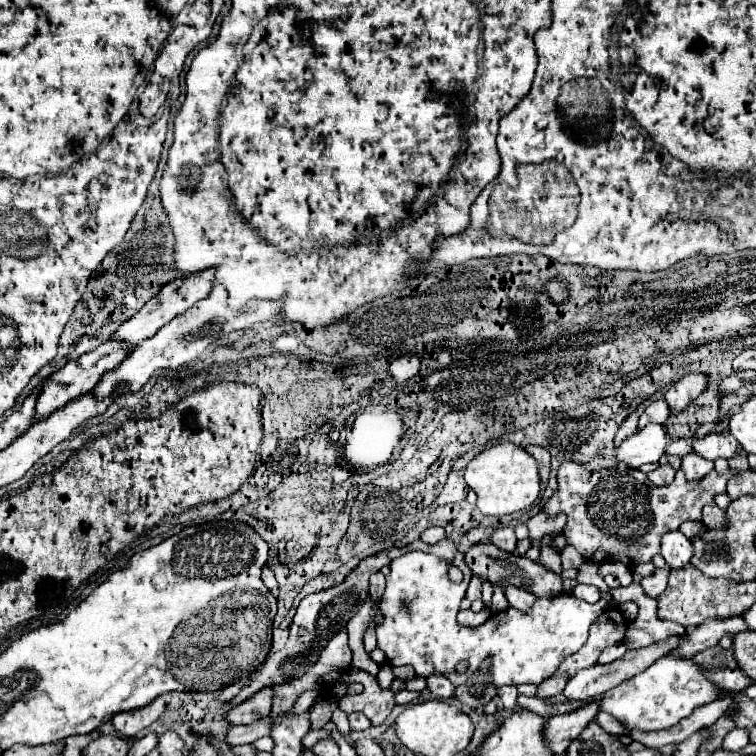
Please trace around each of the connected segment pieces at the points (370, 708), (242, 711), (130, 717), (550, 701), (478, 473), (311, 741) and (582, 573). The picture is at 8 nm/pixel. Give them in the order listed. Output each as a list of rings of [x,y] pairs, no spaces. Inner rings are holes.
[[[351,667],[342,678],[346,683],[358,682],[365,686],[365,692],[359,696],[345,696],[342,698],[338,706],[345,710],[345,713],[361,712],[365,714],[375,726],[383,724],[383,720],[391,714],[391,710],[395,708],[395,692],[391,688],[381,688],[377,676]]]
[[[261,688],[249,700],[233,706],[227,718],[231,724],[251,724],[259,718],[265,718],[269,708],[273,708],[273,688]]]
[[[159,696],[155,702],[151,702],[145,708],[139,708],[139,710],[133,710],[133,712],[125,712],[125,714],[115,714],[111,718],[111,724],[115,726],[117,732],[121,732],[123,736],[131,738],[137,732],[145,730],[147,726],[151,726],[163,714],[163,710],[165,710],[165,700]]]
[[[563,694],[559,696],[553,696],[553,698],[529,698],[529,696],[519,696],[517,698],[519,706],[521,708],[527,708],[527,710],[533,710],[537,714],[543,714],[545,718],[551,718],[551,716],[557,716],[557,714],[567,714],[571,710],[577,710],[581,706],[585,706],[587,702],[575,702],[575,700],[569,700],[565,698]]]
[[[511,442],[495,444],[483,450],[479,456],[475,456],[465,468],[465,482],[469,484],[471,490],[475,490],[477,508],[487,516],[505,516],[525,510],[531,504],[535,504],[541,492],[537,460]]]
[[[322,728],[320,730],[311,730],[302,740],[305,748],[312,748],[317,741],[325,738],[334,738],[330,731]]]
[[[588,561],[578,570],[576,580],[578,584],[590,584],[598,587],[602,592],[609,593],[603,577],[598,574],[598,564]]]

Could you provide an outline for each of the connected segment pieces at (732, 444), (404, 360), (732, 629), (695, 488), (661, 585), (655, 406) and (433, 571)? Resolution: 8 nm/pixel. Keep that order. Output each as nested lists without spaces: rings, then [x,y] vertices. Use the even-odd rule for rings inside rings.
[[[707,434],[703,438],[693,438],[691,446],[697,454],[701,456],[709,456],[709,458],[717,458],[717,456],[733,456],[739,452],[739,442],[731,436],[731,434]]]
[[[399,356],[397,360],[391,362],[391,374],[393,378],[403,384],[409,378],[413,378],[419,372],[419,358],[417,356]]]
[[[733,616],[733,618],[723,618],[723,620],[713,620],[713,622],[703,622],[701,626],[693,626],[687,632],[687,638],[681,638],[681,644],[677,650],[673,650],[673,654],[681,654],[683,658],[687,656],[695,656],[701,650],[713,648],[719,644],[719,640],[725,634],[739,634],[745,632],[745,620],[741,616]]]
[[[565,462],[559,468],[559,490],[545,504],[545,512],[567,514],[563,534],[567,536],[567,542],[583,554],[583,558],[601,562],[605,560],[601,550],[607,544],[607,548],[611,548],[611,542],[617,542],[617,546],[607,552],[609,558],[635,568],[659,554],[661,536],[665,532],[677,530],[685,520],[701,520],[701,508],[711,504],[715,494],[725,492],[725,484],[731,476],[733,470],[727,470],[725,474],[713,470],[701,478],[701,482],[689,482],[683,470],[677,470],[671,484],[655,486],[641,470],[611,468],[589,472],[575,462]]]
[[[663,566],[663,568],[655,568],[651,576],[643,578],[641,580],[641,586],[645,588],[645,592],[651,596],[651,598],[657,598],[665,588],[667,588],[667,578],[669,578],[669,566]]]
[[[659,398],[655,400],[651,406],[645,408],[645,412],[641,414],[639,418],[639,428],[645,428],[647,424],[655,422],[655,424],[665,424],[665,420],[671,416],[671,410],[669,410],[669,404],[665,402],[665,398]]]
[[[421,550],[407,552],[391,562],[391,574],[387,576],[387,588],[379,604],[385,622],[377,626],[377,644],[385,652],[389,664],[409,664],[415,668],[417,676],[425,678],[431,674],[443,674],[459,686],[477,672],[485,658],[491,658],[495,686],[517,686],[527,682],[541,684],[567,656],[575,654],[585,644],[591,622],[609,608],[607,598],[599,598],[595,604],[589,604],[573,594],[559,594],[549,600],[539,598],[531,612],[509,608],[493,614],[479,628],[463,628],[457,624],[457,612],[473,572],[467,568],[463,554],[457,554],[451,564]],[[451,564],[463,572],[463,580],[459,584],[449,580]],[[459,662],[467,662],[467,672],[461,676],[455,672]]]

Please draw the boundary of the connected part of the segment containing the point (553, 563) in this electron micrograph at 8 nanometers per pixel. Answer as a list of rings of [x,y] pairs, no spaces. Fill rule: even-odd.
[[[551,534],[541,538],[541,556],[539,556],[539,564],[553,570],[553,572],[561,572],[561,562],[559,562],[559,552],[551,546]]]

